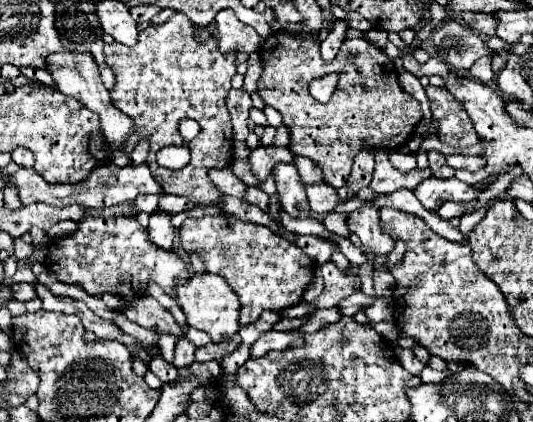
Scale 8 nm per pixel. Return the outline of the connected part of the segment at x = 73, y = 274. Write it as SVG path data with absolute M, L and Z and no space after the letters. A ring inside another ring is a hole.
M89 217L79 223L75 233L51 239L45 267L53 271L61 283L81 285L89 295L101 295L105 291L117 293L115 289L125 289L125 301L141 297L149 283L161 285L165 293L175 297L175 285L189 279L187 267L179 255L155 247L147 229L143 229L137 219L129 217Z

